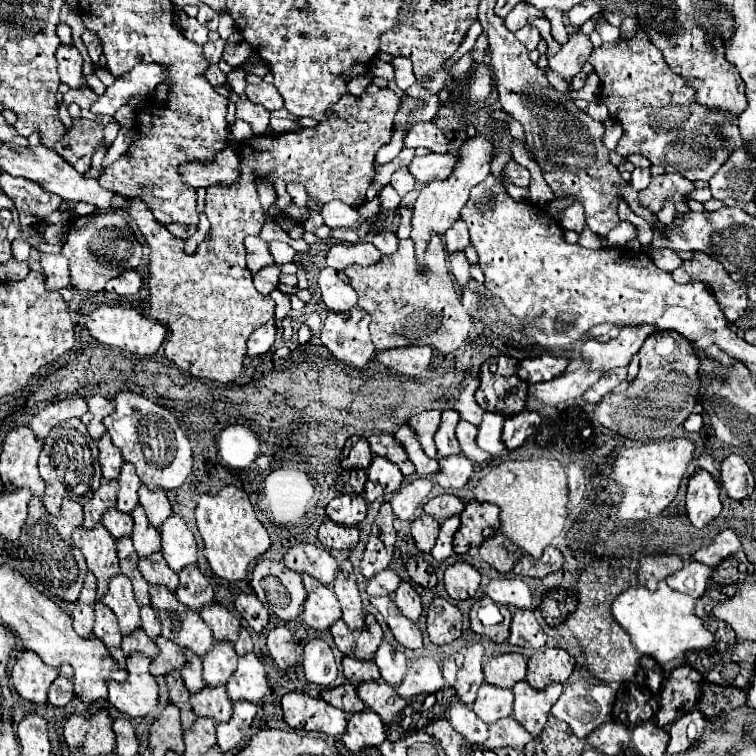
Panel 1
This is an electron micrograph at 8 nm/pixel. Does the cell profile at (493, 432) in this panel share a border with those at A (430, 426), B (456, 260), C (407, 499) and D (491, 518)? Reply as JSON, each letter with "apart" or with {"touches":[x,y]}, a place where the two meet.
{"A":"apart","B":"apart","C":"apart","D":"apart"}

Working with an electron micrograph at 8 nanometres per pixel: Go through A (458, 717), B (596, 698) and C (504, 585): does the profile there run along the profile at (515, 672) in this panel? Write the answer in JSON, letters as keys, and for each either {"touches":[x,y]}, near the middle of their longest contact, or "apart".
{"A":"apart","B":"apart","C":"apart"}

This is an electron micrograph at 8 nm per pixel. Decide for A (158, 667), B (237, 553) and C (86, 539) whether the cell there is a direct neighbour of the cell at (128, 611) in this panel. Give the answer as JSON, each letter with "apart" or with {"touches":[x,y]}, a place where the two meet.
{"A":"apart","B":"apart","C":{"touches":[108,584]}}

